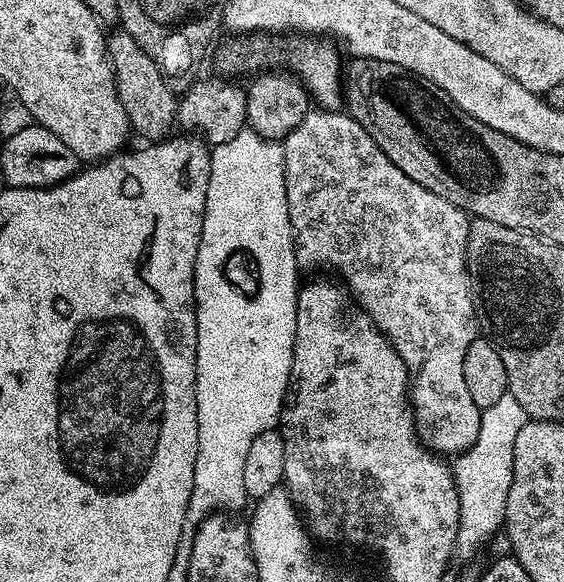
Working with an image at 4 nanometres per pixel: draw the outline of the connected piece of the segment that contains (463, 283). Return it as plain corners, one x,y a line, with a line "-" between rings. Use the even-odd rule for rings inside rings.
309,109
308,115
302,120
302,124
298,124
298,128
294,128
294,132
290,132
290,136
283,139
282,145
284,148
286,200
290,212
292,235
296,241
297,267
301,271
316,270
319,268
320,262
325,262
330,269
340,270
341,276
344,277
345,283
343,282
343,285
347,287
350,294
350,289
352,289
353,296
364,305
361,306
363,313
376,323
380,333
390,339
392,347
398,352
398,356
402,356
402,360
406,364
408,373
411,375
410,405
416,420
416,432
420,435
420,441
433,454
441,456
463,454
465,450
472,447
474,440
478,440
482,413
478,404
474,404
474,400
470,400
470,391
466,388
465,378
462,377
462,360
466,356
466,348
470,348
472,341
478,337
478,330
476,330
476,310
478,314
478,306
474,301
473,283
472,286
468,283
470,281
467,260
469,215
459,210
454,204
450,204
450,200
446,200
442,196
434,196
434,192
422,188
422,184
414,184
414,180
410,180
410,176
406,176
406,172
402,172
402,168
394,168
394,164
390,164
386,152
382,152
382,148
378,148
378,144
374,144
374,140
370,140
366,128
362,128
362,124
358,124
358,120
353,118
351,114
341,112
339,109

